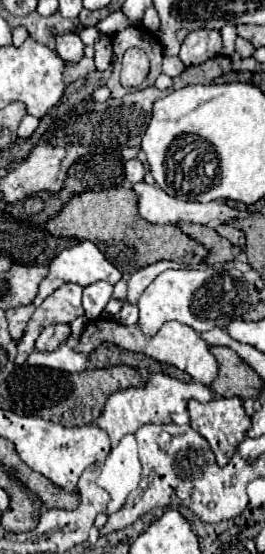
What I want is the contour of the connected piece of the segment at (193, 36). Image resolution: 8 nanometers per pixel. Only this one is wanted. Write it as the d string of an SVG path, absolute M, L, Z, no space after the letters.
M198 29L198 31L190 31L182 43L182 51L180 51L180 59L182 63L188 65L200 65L208 59L212 59L214 55L220 55L222 49L222 39L220 33L216 29Z

